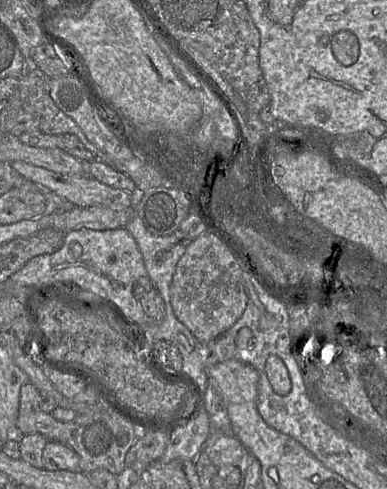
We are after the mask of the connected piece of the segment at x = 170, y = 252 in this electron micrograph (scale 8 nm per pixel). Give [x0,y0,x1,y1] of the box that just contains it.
[124,213,192,310]

